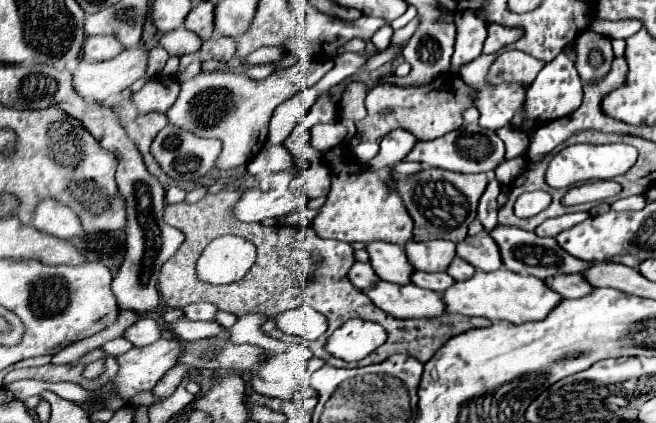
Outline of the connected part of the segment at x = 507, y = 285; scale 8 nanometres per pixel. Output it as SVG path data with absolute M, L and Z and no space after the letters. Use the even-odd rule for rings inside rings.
M508 269L498 271L476 271L474 277L466 281L456 281L446 293L442 293L442 299L446 301L448 313L460 313L460 315L478 315L486 317L490 321L510 321L510 323L526 323L526 321L540 321L544 319L552 307L560 301L560 295L550 291L542 279L530 277L530 275L518 275Z

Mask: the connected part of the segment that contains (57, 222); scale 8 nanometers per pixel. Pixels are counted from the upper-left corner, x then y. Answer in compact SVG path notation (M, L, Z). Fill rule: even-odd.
M46 199L36 205L32 215L32 225L42 233L48 233L60 239L70 239L82 233L82 225L78 217L66 205L54 199Z

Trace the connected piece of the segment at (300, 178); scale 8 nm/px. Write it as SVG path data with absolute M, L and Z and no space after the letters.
M310 165L300 175L296 175L290 183L292 189L304 193L308 199L324 197L330 191L330 177L324 165Z

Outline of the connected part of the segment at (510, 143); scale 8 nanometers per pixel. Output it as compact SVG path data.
M514 127L498 129L498 137L506 143L506 159L524 155L528 149L528 135L520 129L514 129Z

